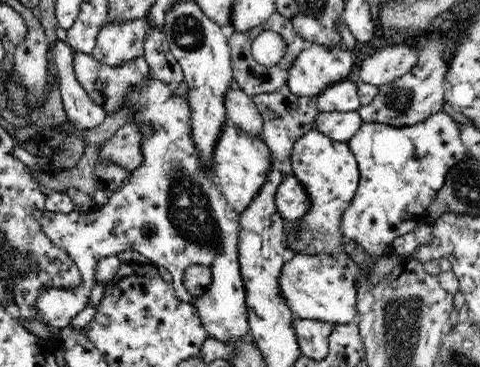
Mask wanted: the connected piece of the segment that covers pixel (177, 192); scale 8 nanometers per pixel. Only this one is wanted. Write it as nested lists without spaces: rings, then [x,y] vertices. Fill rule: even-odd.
[[[151,75],[146,79],[144,84],[141,84],[139,87],[131,87],[130,94],[128,94],[127,91],[127,97],[126,100],[122,103],[122,107],[123,109],[133,109],[130,122],[138,122],[142,123],[142,125],[150,125],[150,132],[141,134],[141,151],[143,151],[143,161],[141,165],[131,172],[131,177],[129,177],[129,181],[127,181],[125,185],[121,185],[117,191],[113,191],[113,193],[108,194],[109,199],[107,199],[107,203],[105,203],[102,207],[97,207],[95,211],[84,215],[80,215],[77,210],[71,211],[69,215],[44,211],[43,218],[40,221],[43,234],[45,234],[45,236],[47,236],[47,238],[53,242],[53,245],[63,250],[63,252],[67,254],[67,257],[77,264],[77,268],[79,268],[79,272],[81,272],[82,277],[82,285],[75,290],[63,290],[61,288],[42,288],[40,290],[39,298],[37,299],[36,304],[39,314],[41,314],[41,317],[47,326],[52,326],[53,328],[58,328],[59,330],[63,329],[64,327],[69,326],[71,321],[73,321],[73,318],[76,315],[79,315],[79,313],[81,313],[81,311],[87,307],[87,303],[89,303],[89,299],[91,297],[91,291],[96,285],[95,275],[97,275],[97,265],[101,257],[116,256],[118,252],[131,250],[138,251],[141,253],[141,255],[147,257],[151,264],[157,266],[161,265],[161,267],[165,267],[165,269],[171,273],[173,277],[172,285],[175,289],[177,298],[183,302],[190,302],[191,305],[196,307],[199,313],[201,324],[203,324],[203,328],[207,330],[208,336],[211,336],[227,344],[230,341],[233,343],[235,340],[243,338],[249,333],[250,329],[247,317],[248,309],[246,304],[247,294],[245,294],[245,285],[243,284],[243,277],[241,277],[240,272],[240,263],[238,262],[240,214],[236,213],[230,207],[229,202],[219,192],[219,185],[216,185],[215,183],[216,173],[214,171],[204,171],[204,167],[202,167],[202,159],[200,159],[200,154],[196,149],[195,142],[193,142],[193,136],[191,136],[191,108],[189,108],[189,104],[187,104],[187,98],[177,96],[173,90],[173,85],[164,84],[163,82],[160,82],[159,79],[155,78],[155,76]],[[190,265],[207,265],[207,267],[210,267],[212,271],[213,280],[211,281],[211,286],[203,295],[199,295],[199,297],[192,297],[183,283],[183,273],[185,273],[185,269],[187,269],[187,267]]]

